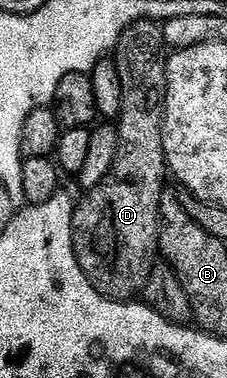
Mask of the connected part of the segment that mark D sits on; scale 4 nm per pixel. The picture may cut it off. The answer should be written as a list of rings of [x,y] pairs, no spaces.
[[[140,19],[138,23],[132,23],[128,29],[119,37],[115,48],[115,62],[117,72],[119,73],[119,81],[121,82],[121,118],[116,124],[117,138],[121,140],[119,149],[117,150],[117,160],[113,166],[113,175],[97,188],[96,191],[88,192],[84,197],[85,200],[80,200],[79,206],[73,213],[73,248],[77,254],[77,260],[81,268],[85,270],[85,276],[93,283],[93,288],[100,291],[101,294],[108,299],[118,301],[129,301],[134,297],[140,296],[145,290],[147,281],[151,277],[153,268],[159,263],[159,240],[161,238],[161,194],[167,190],[167,164],[165,162],[165,150],[163,149],[163,125],[165,124],[165,102],[167,101],[167,69],[165,66],[169,64],[169,55],[167,54],[167,44],[165,41],[165,33],[160,22],[152,19]]]

